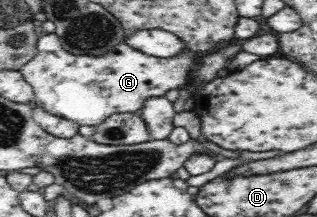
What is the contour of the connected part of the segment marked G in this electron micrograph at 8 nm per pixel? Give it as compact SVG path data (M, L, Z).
M54 32L42 33L36 42L36 54L20 72L31 85L37 107L79 125L99 125L116 114L136 114L151 97L189 85L199 55L191 48L170 58L147 55L125 43L103 55L74 55L64 49Z

